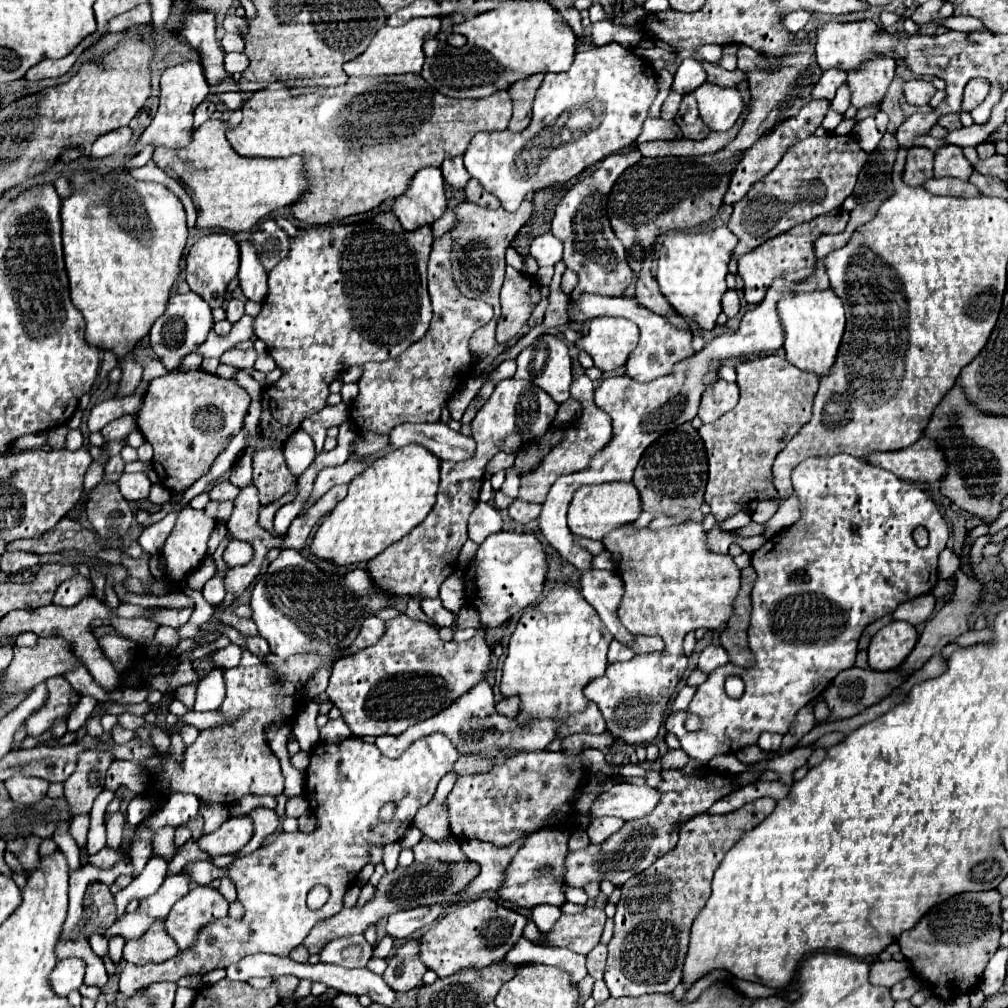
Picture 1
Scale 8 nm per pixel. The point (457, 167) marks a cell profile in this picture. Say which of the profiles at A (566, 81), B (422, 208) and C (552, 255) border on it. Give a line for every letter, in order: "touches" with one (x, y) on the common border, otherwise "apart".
A: touches (465, 167)
B: touches (443, 177)
C: apart

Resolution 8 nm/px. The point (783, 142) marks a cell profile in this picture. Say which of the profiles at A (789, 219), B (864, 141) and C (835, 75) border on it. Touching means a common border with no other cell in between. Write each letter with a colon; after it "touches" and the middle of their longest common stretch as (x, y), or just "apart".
A: touches (773, 167)
B: apart
C: touches (821, 98)

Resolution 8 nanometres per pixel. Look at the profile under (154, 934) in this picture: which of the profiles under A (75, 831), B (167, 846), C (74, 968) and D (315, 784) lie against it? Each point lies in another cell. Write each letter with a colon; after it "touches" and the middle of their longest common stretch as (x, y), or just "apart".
A: apart
B: apart
C: apart
D: touches (152, 961)

